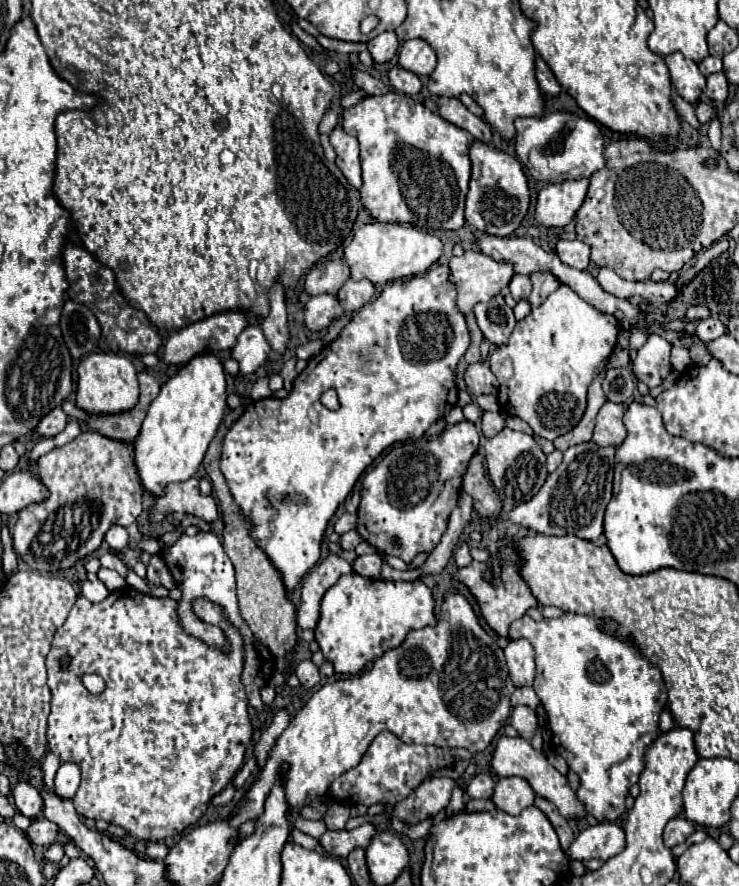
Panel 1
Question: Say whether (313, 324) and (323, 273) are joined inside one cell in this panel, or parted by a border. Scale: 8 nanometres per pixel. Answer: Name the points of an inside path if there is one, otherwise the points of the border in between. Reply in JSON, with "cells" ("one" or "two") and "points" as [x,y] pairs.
{"cells":"two","points":[[311,296],[317,296],[325,293],[337,295]]}

